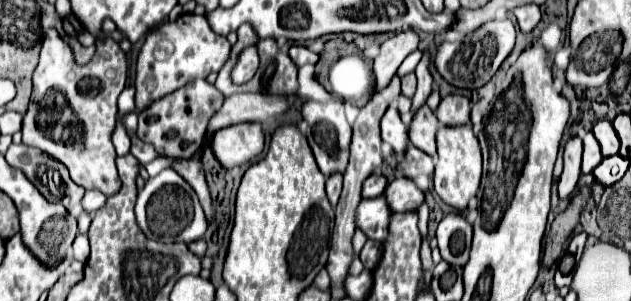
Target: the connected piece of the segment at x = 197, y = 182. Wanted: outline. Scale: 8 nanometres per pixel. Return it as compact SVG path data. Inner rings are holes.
M196 156L192 160L178 160L172 168L178 170L178 174L184 174L184 180L196 190L200 204L204 206L206 218L214 220L214 206L212 206L208 184L206 184L206 178L204 178L204 172L202 172L202 166L200 166L200 158Z

